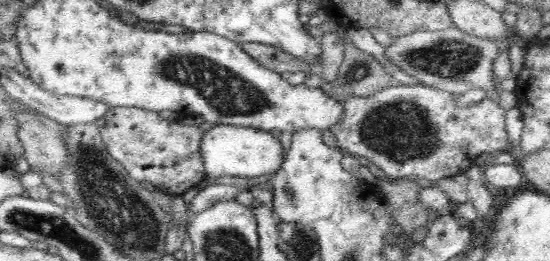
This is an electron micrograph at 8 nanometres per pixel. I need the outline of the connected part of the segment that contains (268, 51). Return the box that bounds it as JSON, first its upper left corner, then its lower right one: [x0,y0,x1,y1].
[242,42,320,74]

